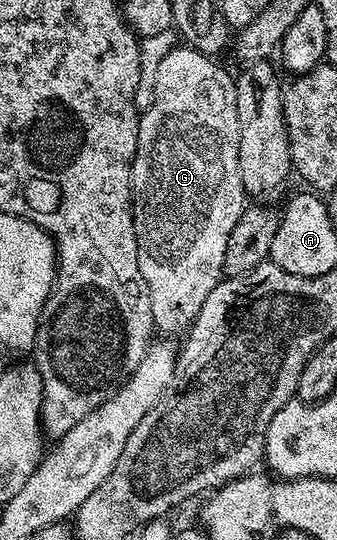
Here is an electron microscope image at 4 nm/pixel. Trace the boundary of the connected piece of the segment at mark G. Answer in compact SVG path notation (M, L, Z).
M176 47L169 49L165 55L165 59L161 59L161 63L157 63L157 79L153 87L153 99L149 103L147 109L142 110L139 119L139 130L137 131L137 151L135 152L135 166L131 169L131 214L133 215L133 227L137 235L137 267L141 271L141 279L145 279L145 287L149 287L149 303L153 311L153 319L155 320L155 329L163 333L179 333L190 326L195 320L197 311L201 311L201 303L205 303L205 299L209 295L209 291L213 291L213 287L217 287L223 277L223 264L225 263L225 247L229 243L229 235L233 235L233 227L237 227L237 219L241 219L243 210L248 204L249 198L243 184L241 183L241 175L239 174L239 124L237 123L237 91L235 90L235 77L232 74L227 74L221 66L218 65L218 60L206 57L205 54L199 53L196 49L190 47Z

